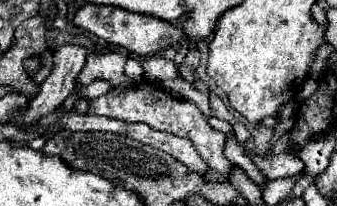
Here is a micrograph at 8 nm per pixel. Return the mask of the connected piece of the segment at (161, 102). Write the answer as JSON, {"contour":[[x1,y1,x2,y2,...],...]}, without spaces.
{"contour":[[144,83,144,85,138,85,134,89,114,89,114,91,108,91,106,95,100,95,100,97,92,99,92,105,90,105,88,113,106,115,106,117,122,119,122,121,142,121,142,123,148,123,154,129,170,131,170,133,180,135,180,137,188,137,188,139,192,139,194,147,198,149,198,153,204,157,204,161,210,167,206,179,214,181,214,183,222,183,222,181,228,179,228,173,232,169,232,161,228,161,226,155,224,155,224,137,226,135,212,129,208,125,206,115,200,113,200,109,188,99,174,97,158,85]]}

